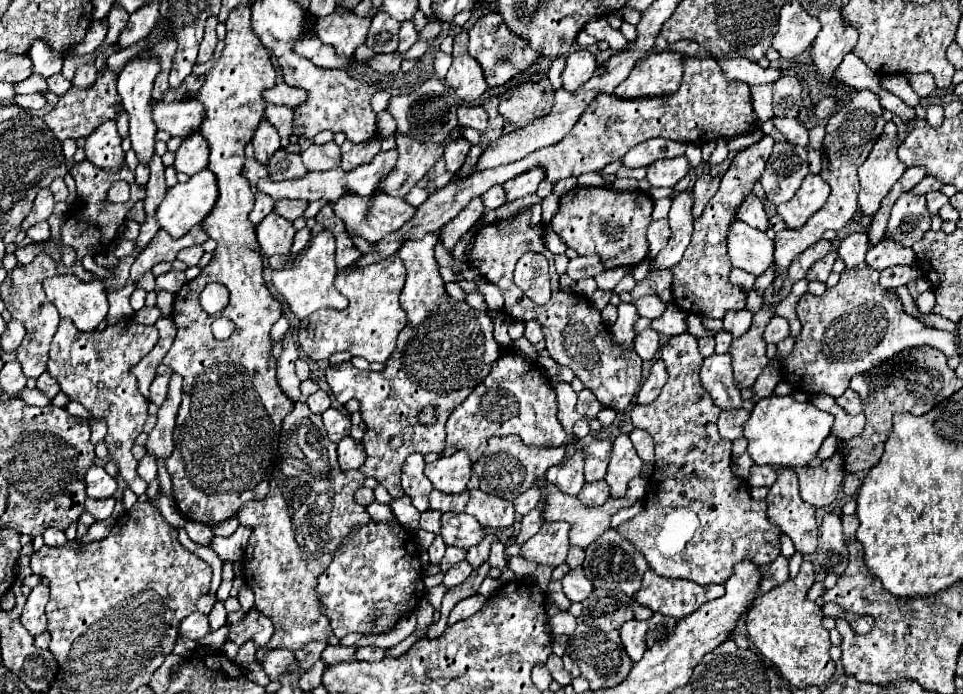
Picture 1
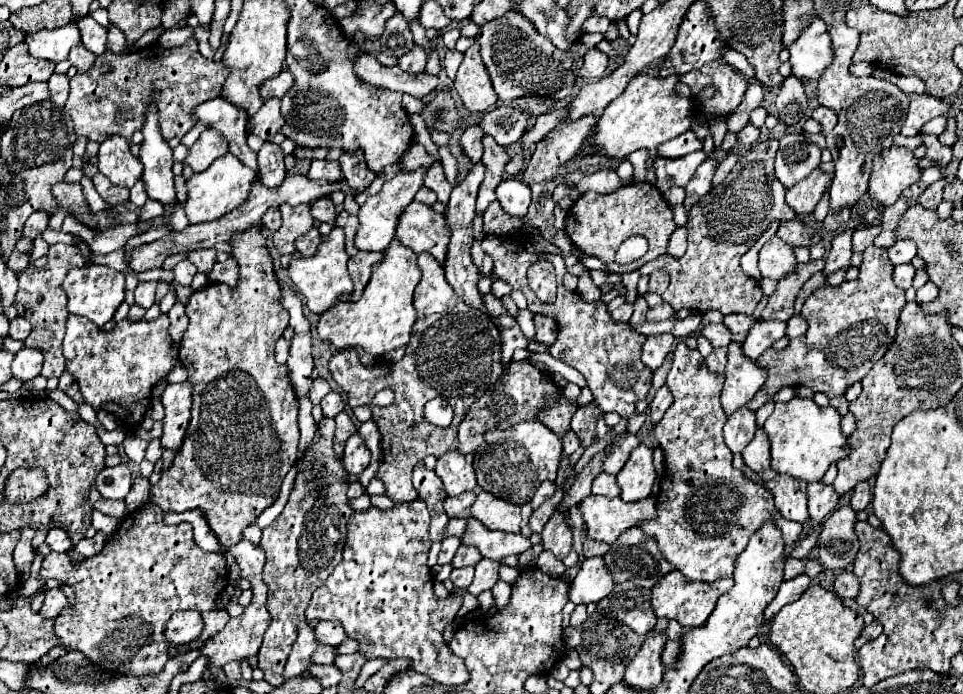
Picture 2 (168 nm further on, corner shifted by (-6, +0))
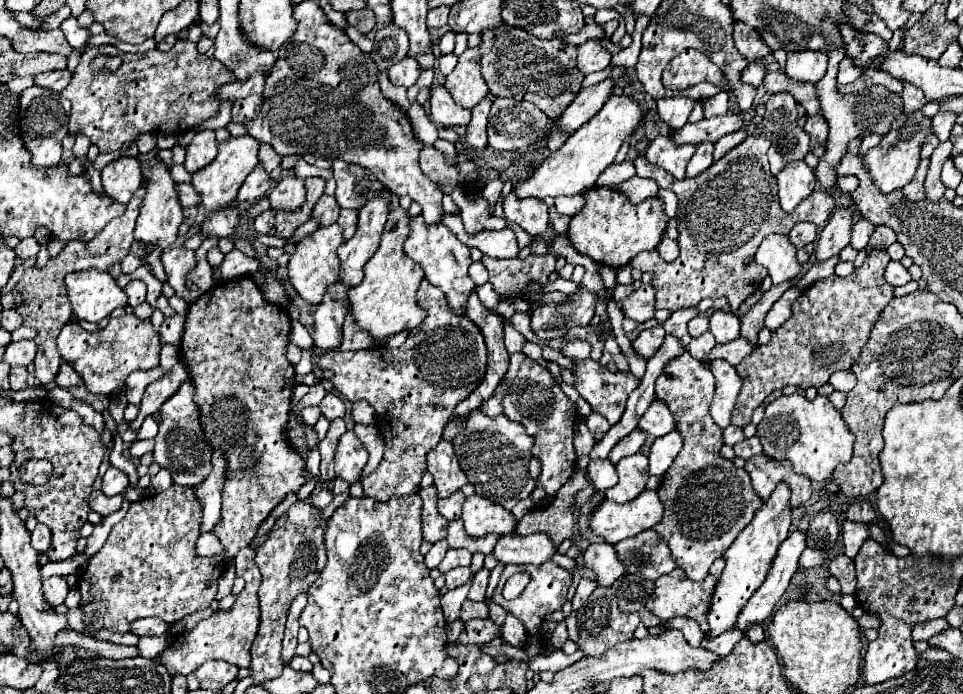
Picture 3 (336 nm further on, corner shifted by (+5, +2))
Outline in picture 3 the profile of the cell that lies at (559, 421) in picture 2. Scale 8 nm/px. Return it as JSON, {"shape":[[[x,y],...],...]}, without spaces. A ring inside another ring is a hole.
{"shape":[[[526,359],[520,365],[518,377],[506,391],[502,407],[504,407],[506,417],[520,421],[526,427],[526,433],[534,437],[532,457],[536,457],[542,465],[538,485],[542,485],[548,495],[558,493],[558,489],[570,479],[574,465],[576,465],[576,453],[572,445],[574,443],[574,419],[578,415],[576,405],[564,395],[564,391],[552,379],[546,367],[542,367],[538,361]]]}

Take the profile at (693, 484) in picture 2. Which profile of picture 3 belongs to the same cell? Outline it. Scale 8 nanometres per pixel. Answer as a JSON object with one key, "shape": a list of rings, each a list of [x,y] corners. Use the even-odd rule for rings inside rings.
{"shape":[[[688,351],[680,355],[678,359],[672,359],[664,367],[662,375],[656,379],[656,397],[666,401],[668,409],[672,411],[676,429],[684,437],[684,447],[680,455],[674,459],[674,463],[670,465],[670,469],[666,471],[666,475],[662,477],[662,485],[658,487],[666,515],[654,529],[666,539],[678,567],[682,567],[690,579],[702,581],[706,579],[710,565],[718,557],[722,557],[726,549],[730,547],[730,543],[738,537],[738,531],[742,531],[742,527],[750,523],[752,509],[756,511],[762,505],[762,499],[754,493],[750,475],[720,455],[720,447],[724,445],[722,429],[712,421],[708,411],[710,401],[714,397],[714,375],[708,365],[702,365],[700,361],[696,361]]]}

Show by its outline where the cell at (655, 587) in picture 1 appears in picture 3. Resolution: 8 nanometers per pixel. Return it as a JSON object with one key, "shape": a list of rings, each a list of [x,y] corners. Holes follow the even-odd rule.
{"shape":[[[716,559],[716,573],[712,571],[704,581],[692,581],[686,577],[686,573],[678,567],[674,569],[672,573],[668,575],[662,575],[658,581],[656,581],[656,589],[650,597],[650,601],[646,603],[648,611],[652,611],[656,617],[660,617],[662,621],[668,621],[672,617],[690,617],[694,621],[700,623],[702,631],[708,631],[708,619],[706,619],[706,613],[710,611],[710,605],[712,605],[712,595],[714,595],[714,589],[716,589],[716,583],[722,575],[722,569],[724,569],[724,559]]]}

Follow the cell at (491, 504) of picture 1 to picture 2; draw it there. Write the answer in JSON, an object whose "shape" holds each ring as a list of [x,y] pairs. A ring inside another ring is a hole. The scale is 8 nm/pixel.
{"shape":[[[479,493],[475,503],[471,505],[471,515],[479,519],[485,527],[493,531],[507,531],[507,533],[519,533],[519,505],[501,501],[491,493]]]}

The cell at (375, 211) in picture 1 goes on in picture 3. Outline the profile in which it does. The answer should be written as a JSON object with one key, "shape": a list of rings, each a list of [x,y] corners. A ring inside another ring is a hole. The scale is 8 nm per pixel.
{"shape":[[[422,215],[418,217],[412,217],[414,223],[410,225],[412,227],[412,233],[410,237],[406,239],[404,243],[404,251],[410,259],[414,259],[416,263],[422,265],[422,269],[426,271],[426,279],[442,289],[442,293],[446,295],[446,301],[448,301],[448,307],[454,311],[454,315],[466,315],[466,309],[468,309],[468,297],[470,293],[476,289],[476,283],[470,279],[468,275],[468,267],[472,263],[470,259],[470,247],[460,243],[446,225],[438,225],[438,227],[430,227],[424,223]]]}

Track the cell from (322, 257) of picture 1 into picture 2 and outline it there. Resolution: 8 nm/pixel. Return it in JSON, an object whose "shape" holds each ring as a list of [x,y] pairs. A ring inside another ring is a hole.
{"shape":[[[333,227],[333,231],[321,239],[315,255],[311,257],[293,257],[289,263],[289,277],[297,291],[303,295],[307,309],[311,313],[323,313],[329,309],[335,301],[341,299],[341,295],[353,293],[353,283],[347,273],[347,253],[345,253],[345,233],[341,227]]]}

